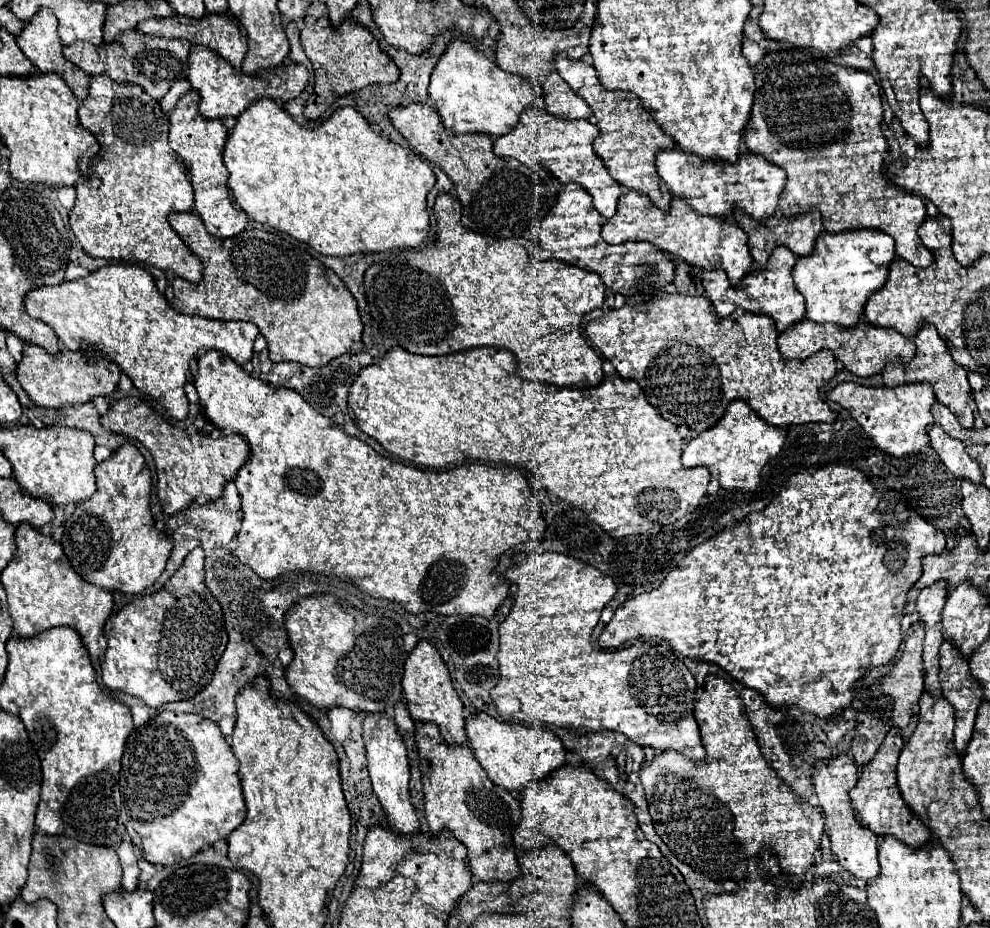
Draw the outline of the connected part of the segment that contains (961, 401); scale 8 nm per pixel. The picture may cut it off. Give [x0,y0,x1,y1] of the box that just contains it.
[883,324,973,428]

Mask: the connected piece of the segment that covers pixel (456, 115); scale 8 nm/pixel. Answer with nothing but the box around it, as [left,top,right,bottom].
[429,38,535,138]

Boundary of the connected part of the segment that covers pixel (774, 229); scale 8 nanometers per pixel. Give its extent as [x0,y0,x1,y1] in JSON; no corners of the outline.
[733,212,823,268]

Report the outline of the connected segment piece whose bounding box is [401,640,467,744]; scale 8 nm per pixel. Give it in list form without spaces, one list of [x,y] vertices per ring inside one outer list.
[[[419,640],[417,646],[409,652],[401,684],[403,684],[403,694],[405,694],[411,718],[415,722],[435,722],[441,730],[441,736],[447,740],[447,744],[463,744],[467,740],[463,704],[453,688],[453,682],[443,658],[439,656],[437,648],[429,640]]]

